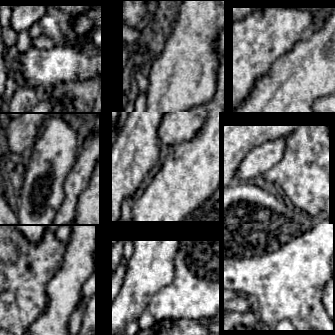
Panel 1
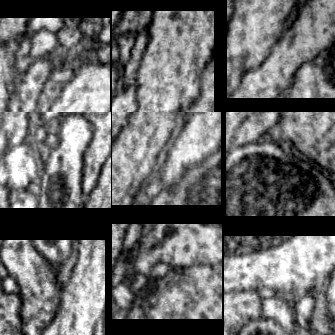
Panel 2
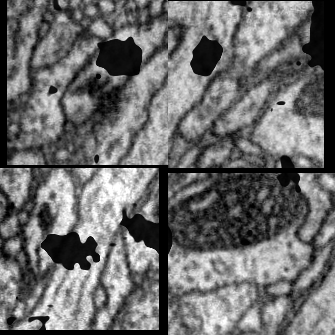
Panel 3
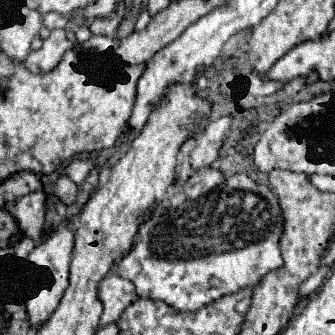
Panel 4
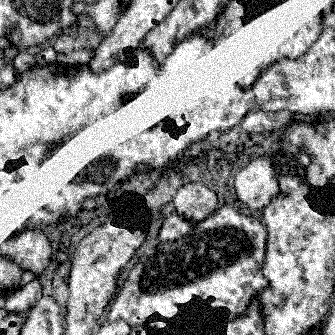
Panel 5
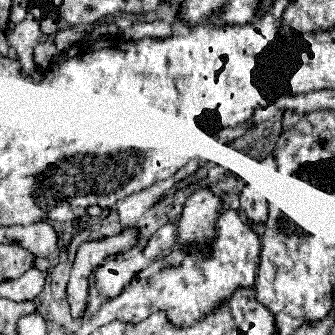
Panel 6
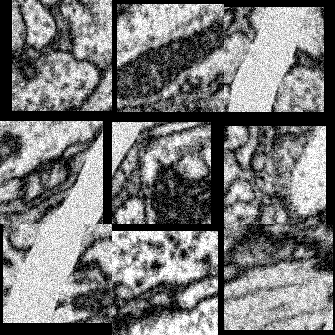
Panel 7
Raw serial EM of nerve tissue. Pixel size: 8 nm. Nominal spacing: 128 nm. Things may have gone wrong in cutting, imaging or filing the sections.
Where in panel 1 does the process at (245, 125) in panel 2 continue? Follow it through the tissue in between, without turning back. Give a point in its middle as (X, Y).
(262, 159)

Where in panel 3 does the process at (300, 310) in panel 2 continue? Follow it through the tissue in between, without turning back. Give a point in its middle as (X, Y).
(312, 274)

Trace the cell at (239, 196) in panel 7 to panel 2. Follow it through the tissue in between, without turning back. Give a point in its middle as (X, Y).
(17, 170)

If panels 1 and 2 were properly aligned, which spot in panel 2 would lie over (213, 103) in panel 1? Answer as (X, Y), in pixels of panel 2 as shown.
(195, 93)

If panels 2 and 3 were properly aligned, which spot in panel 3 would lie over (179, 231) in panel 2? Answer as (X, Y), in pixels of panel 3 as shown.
(175, 254)

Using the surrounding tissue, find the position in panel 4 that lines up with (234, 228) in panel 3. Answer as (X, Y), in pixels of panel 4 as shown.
(229, 241)

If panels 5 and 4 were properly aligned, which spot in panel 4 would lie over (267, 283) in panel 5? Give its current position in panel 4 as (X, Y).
(271, 253)

